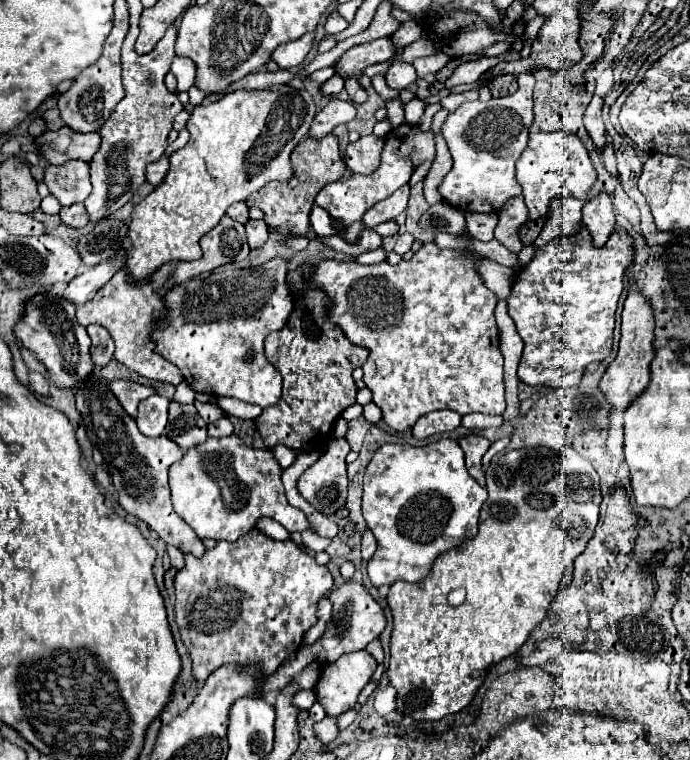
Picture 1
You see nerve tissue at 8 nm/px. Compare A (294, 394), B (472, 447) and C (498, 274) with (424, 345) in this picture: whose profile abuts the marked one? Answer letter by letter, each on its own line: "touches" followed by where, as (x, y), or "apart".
A: touches (337, 324)
B: apart
C: touches (484, 282)

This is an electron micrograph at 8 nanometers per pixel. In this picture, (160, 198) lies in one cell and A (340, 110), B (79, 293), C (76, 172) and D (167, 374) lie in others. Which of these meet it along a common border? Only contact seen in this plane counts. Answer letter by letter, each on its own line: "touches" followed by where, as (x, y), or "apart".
A: touches (311, 124)
B: touches (125, 260)
C: apart
D: touches (131, 281)

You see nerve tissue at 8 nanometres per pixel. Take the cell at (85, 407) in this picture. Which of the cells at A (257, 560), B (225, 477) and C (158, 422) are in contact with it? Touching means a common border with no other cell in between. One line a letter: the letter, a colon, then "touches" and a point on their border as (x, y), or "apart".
A: touches (195, 556)
B: touches (172, 504)
C: touches (143, 433)

